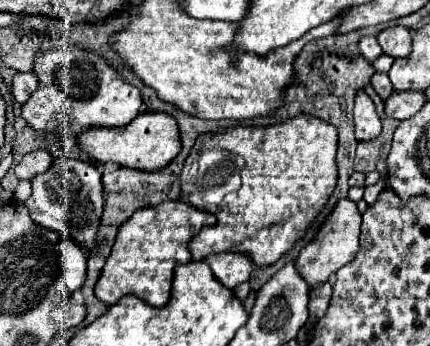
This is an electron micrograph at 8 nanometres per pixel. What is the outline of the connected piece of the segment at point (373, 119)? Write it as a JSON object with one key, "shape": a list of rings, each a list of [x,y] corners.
{"shape":[[[358,91],[356,95],[356,105],[354,105],[354,129],[356,129],[356,139],[358,141],[370,141],[378,137],[382,131],[380,117],[376,113],[374,101],[366,95],[366,91]]]}

